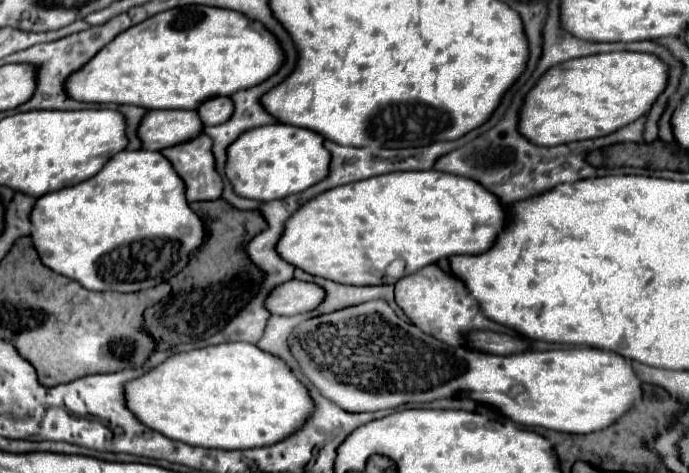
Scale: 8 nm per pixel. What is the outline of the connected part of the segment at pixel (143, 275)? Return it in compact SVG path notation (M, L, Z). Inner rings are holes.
M137 149L137 151L121 151L119 155L113 155L109 159L109 163L105 163L103 171L99 171L97 175L93 175L91 179L85 179L85 183L77 183L73 187L65 187L61 191L53 191L47 193L43 197L39 197L29 213L29 221L31 221L31 239L33 239L33 247L41 259L41 263L49 269L53 269L55 273L63 273L69 279L79 281L83 287L87 287L89 291L121 291L121 293L133 293L133 291L141 291L141 289L149 289L155 287L161 281L169 281L173 275L177 275L189 261L189 253L193 249L197 249L203 243L203 223L197 219L197 215L191 211L187 199L185 199L185 185L181 183L181 177L173 171L173 165L157 151L145 151L145 149Z

